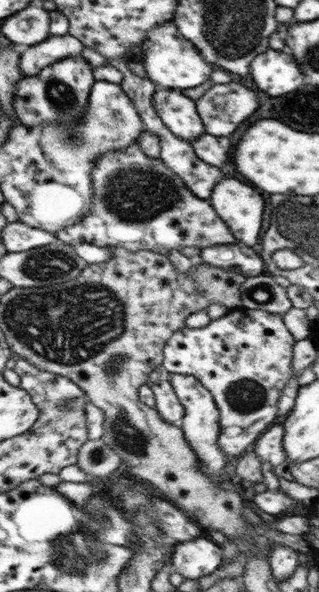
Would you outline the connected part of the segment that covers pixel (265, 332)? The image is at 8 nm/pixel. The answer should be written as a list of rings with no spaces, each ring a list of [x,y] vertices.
[[[240,306],[201,329],[183,326],[165,344],[162,366],[171,374],[198,378],[212,393],[220,413],[218,444],[229,463],[248,451],[278,416],[279,396],[291,380],[295,342],[281,314]]]

